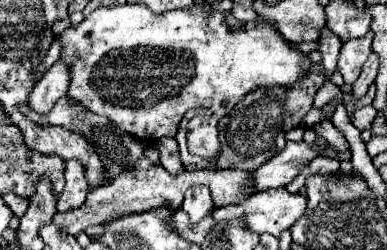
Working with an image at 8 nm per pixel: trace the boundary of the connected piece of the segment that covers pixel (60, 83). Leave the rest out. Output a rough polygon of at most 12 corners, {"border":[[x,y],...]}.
{"border":[[59,60],[31,90],[29,108],[47,116],[65,96],[69,68]]}

